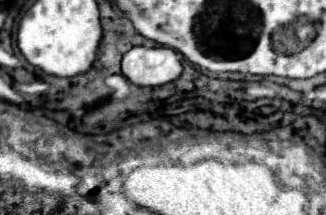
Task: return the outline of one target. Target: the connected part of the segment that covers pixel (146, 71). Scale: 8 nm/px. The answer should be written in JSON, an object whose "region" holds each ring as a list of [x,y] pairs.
{"region":[[[135,46],[125,52],[121,62],[123,76],[135,86],[163,86],[177,80],[183,72],[181,56],[165,46]]]}

